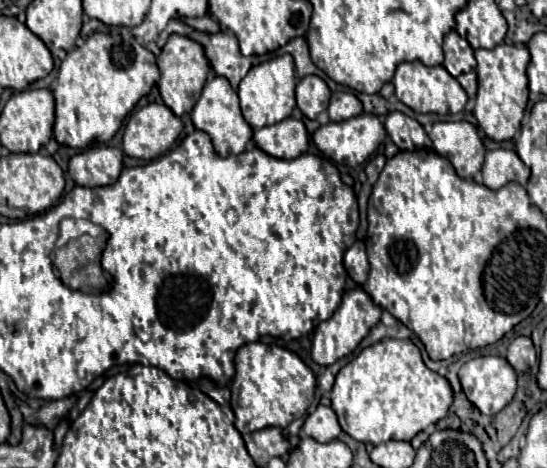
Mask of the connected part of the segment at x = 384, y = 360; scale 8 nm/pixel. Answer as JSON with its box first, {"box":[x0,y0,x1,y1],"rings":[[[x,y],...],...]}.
{"box":[330,339,452,445],"rings":[[[386,339],[362,349],[336,375],[330,393],[340,427],[356,441],[380,445],[384,441],[410,441],[428,425],[446,417],[452,405],[452,387],[430,371],[410,339]]]}

